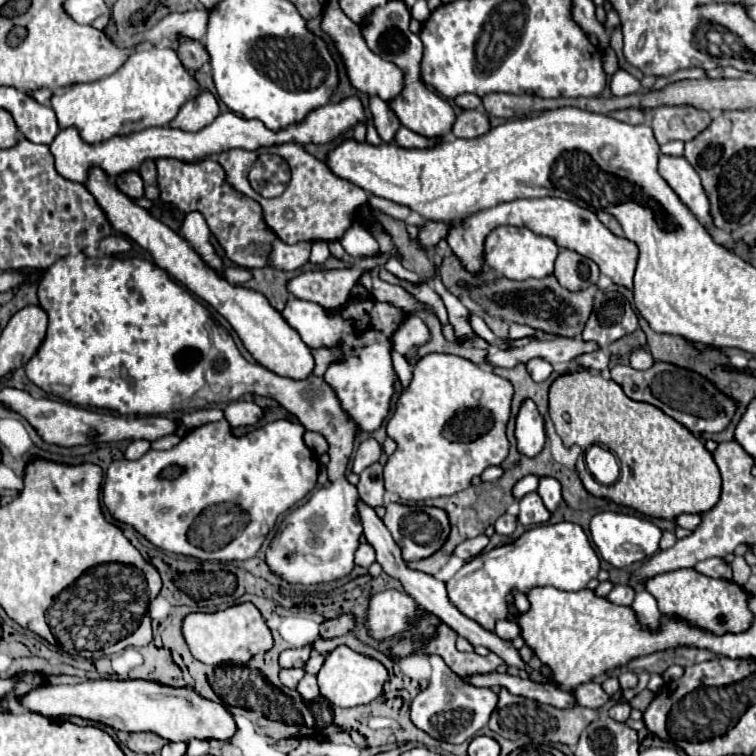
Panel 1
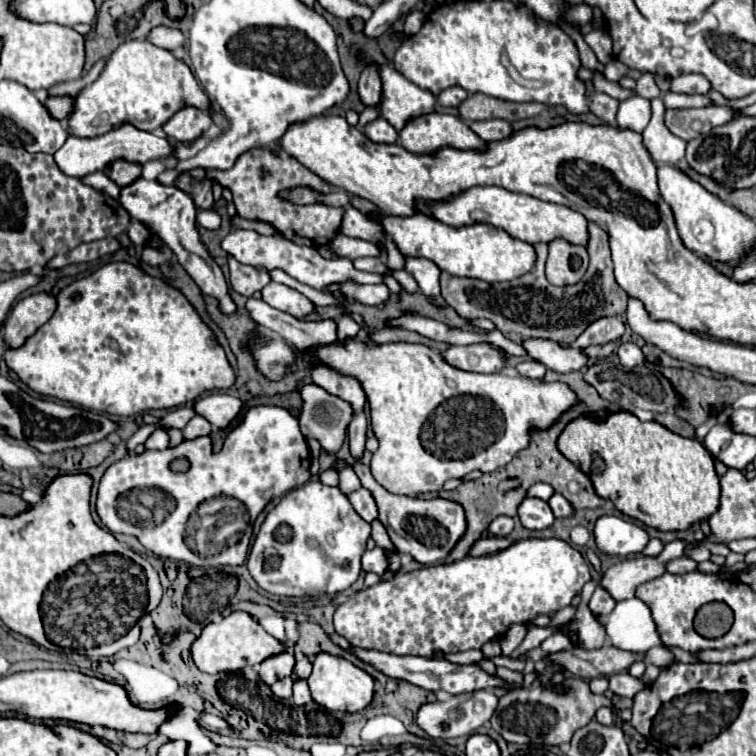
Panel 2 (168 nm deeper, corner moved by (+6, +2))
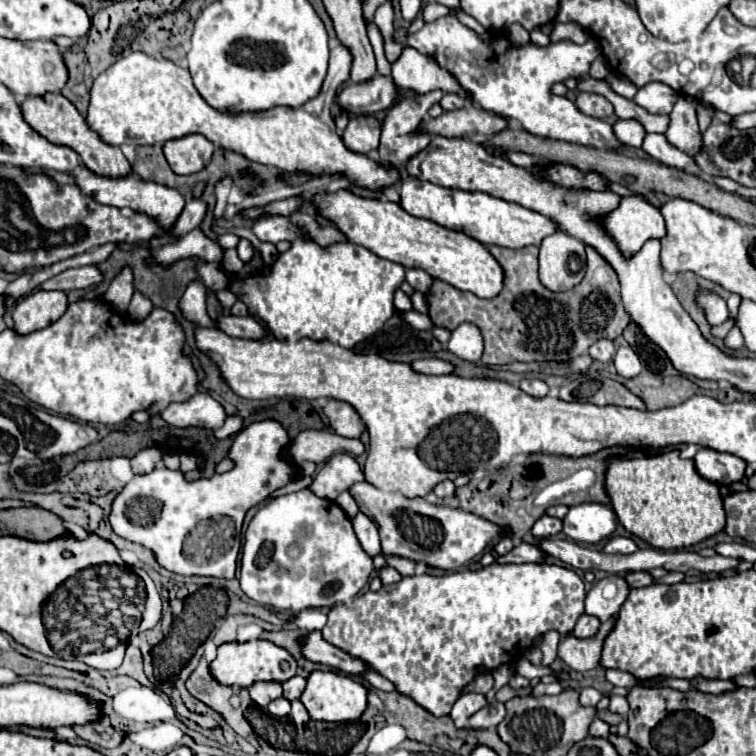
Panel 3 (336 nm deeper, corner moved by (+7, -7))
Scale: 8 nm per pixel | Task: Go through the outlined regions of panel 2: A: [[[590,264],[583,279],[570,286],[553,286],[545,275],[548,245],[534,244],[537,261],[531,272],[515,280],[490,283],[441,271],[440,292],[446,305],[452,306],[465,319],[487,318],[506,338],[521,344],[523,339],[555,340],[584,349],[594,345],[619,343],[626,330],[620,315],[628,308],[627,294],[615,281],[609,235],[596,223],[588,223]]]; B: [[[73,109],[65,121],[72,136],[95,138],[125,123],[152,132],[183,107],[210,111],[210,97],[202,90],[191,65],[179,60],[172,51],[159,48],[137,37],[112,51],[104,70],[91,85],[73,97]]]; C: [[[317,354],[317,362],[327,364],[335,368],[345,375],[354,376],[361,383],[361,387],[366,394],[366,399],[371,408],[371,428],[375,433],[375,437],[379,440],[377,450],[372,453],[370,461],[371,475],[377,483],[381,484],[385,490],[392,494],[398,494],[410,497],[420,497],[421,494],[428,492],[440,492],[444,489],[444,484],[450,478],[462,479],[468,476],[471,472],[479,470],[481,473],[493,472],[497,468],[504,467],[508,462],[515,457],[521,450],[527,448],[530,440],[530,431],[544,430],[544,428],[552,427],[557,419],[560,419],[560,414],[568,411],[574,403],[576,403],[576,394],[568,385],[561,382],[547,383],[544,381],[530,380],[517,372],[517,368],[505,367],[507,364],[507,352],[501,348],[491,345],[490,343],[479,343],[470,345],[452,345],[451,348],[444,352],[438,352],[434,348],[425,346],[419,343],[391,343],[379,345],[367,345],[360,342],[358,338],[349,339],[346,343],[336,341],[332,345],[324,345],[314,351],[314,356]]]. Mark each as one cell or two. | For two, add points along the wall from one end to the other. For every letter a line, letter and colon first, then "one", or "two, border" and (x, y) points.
A: two, border (619, 316), (616, 314), (604, 315), (595, 319), (573, 343)
B: one
C: two, border (442, 353), (452, 365), (468, 371), (493, 372), (506, 367)

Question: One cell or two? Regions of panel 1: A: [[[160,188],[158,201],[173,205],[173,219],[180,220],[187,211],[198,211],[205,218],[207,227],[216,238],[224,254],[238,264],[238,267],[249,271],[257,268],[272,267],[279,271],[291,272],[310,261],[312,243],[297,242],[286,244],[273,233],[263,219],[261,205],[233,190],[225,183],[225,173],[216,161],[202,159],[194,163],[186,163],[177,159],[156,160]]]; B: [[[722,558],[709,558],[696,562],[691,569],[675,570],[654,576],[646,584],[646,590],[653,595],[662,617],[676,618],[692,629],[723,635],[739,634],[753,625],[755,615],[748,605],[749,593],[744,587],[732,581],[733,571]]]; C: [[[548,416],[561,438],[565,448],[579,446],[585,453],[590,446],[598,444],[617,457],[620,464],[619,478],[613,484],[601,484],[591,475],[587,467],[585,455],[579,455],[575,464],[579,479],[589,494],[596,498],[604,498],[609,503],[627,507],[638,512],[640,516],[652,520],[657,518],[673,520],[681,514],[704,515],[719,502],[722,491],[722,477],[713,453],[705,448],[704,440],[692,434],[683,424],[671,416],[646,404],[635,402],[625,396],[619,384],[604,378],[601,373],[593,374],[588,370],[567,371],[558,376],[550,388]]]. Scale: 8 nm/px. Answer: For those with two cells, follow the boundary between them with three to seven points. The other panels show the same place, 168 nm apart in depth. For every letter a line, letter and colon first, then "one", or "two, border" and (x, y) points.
A: two, border (278, 237), (268, 248), (264, 259), (268, 266)
B: two, border (693, 567), (699, 573), (731, 581)
C: one

